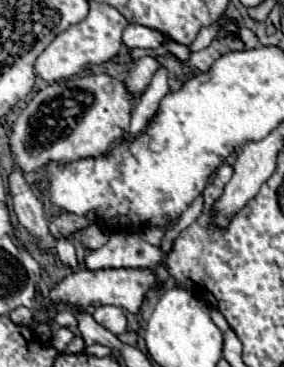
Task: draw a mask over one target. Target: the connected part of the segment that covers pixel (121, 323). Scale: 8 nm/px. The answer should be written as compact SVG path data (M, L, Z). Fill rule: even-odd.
M98 306L92 312L92 318L116 336L126 330L126 316L124 316L124 310L118 306Z

